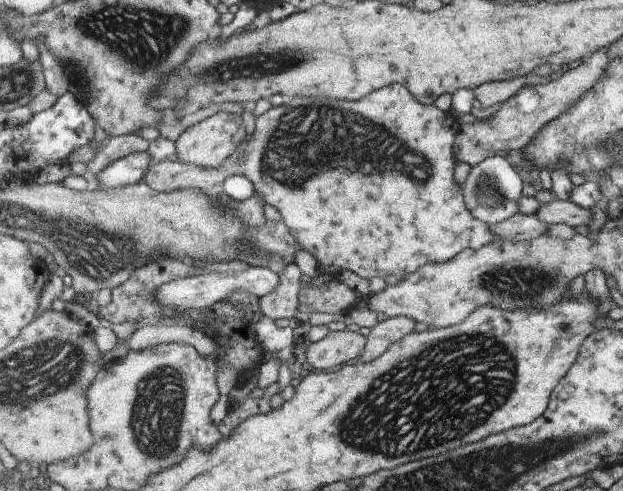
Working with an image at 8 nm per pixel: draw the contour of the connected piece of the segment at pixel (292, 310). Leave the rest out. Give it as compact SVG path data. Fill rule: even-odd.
M295 263L280 272L281 281L270 294L260 296L262 314L271 320L294 318L299 305L299 292L303 287L298 281L300 268Z

